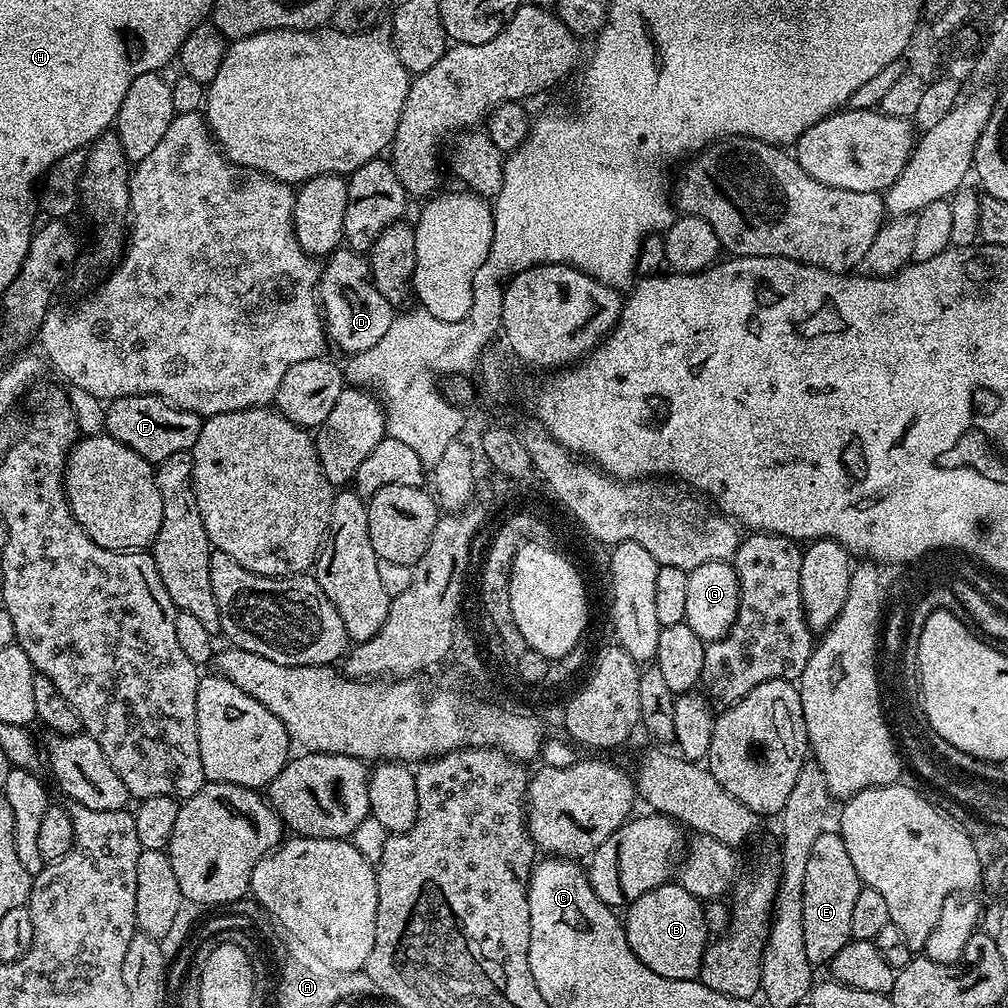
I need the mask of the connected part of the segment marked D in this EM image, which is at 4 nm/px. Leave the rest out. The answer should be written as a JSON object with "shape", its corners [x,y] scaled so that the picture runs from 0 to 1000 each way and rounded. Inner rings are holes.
{"shape":[[[338,244],[320,259],[317,267],[315,297],[321,315],[323,332],[330,342],[334,341],[342,351],[366,347],[374,342],[391,313],[391,304],[375,288],[369,278],[366,259],[356,250]]]}

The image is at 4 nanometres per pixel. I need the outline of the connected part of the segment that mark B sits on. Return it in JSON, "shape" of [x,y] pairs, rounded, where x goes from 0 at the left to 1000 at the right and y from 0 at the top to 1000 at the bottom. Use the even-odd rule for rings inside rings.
{"shape":[[[664,875],[637,887],[637,891],[622,898],[617,909],[625,942],[629,942],[635,953],[657,970],[691,971],[698,944],[704,936],[697,915],[697,901],[697,896],[685,888],[674,875]]]}

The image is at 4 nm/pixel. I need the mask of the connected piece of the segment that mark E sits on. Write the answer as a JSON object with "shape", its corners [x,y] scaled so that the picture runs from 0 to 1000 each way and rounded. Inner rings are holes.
{"shape":[[[819,823],[812,827],[804,842],[804,855],[800,855],[800,875],[796,883],[796,935],[800,938],[800,950],[804,950],[807,958],[824,957],[827,946],[845,932],[843,914],[854,880],[853,868],[847,863],[847,855],[843,855],[839,835],[835,835],[832,824]]]}

